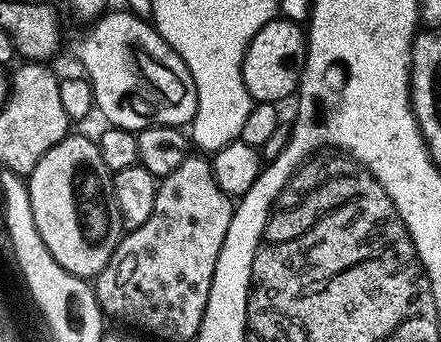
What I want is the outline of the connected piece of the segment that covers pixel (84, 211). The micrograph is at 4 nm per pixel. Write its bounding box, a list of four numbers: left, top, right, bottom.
[28,133,116,280]

